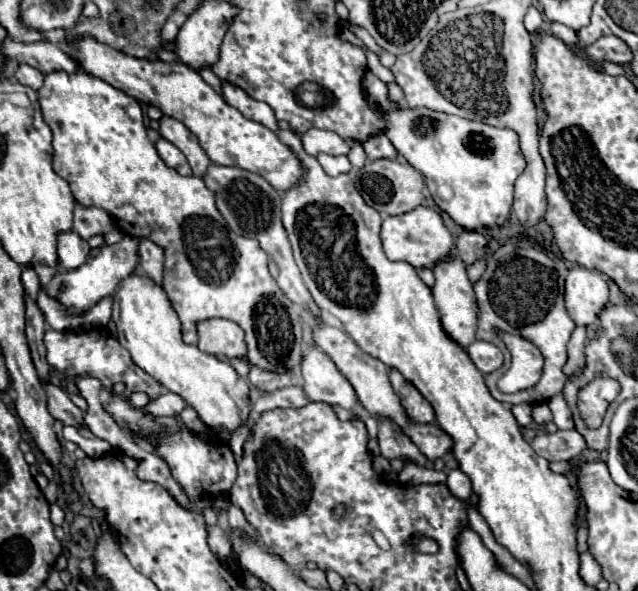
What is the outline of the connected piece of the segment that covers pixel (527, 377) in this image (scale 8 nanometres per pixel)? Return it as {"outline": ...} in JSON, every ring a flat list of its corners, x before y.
{"outline":[[502,334,510,354,512,354,512,364,508,372,498,380,498,390,500,392,518,392,522,388,532,388,540,380,540,352,538,348,512,334]]}

